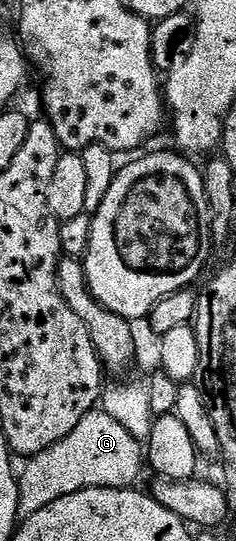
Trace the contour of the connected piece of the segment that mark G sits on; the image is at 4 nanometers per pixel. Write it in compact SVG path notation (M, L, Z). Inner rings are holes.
M96 408L80 419L67 438L30 457L26 464L18 477L20 519L79 489L134 487L145 470L145 448L119 421L104 409Z

